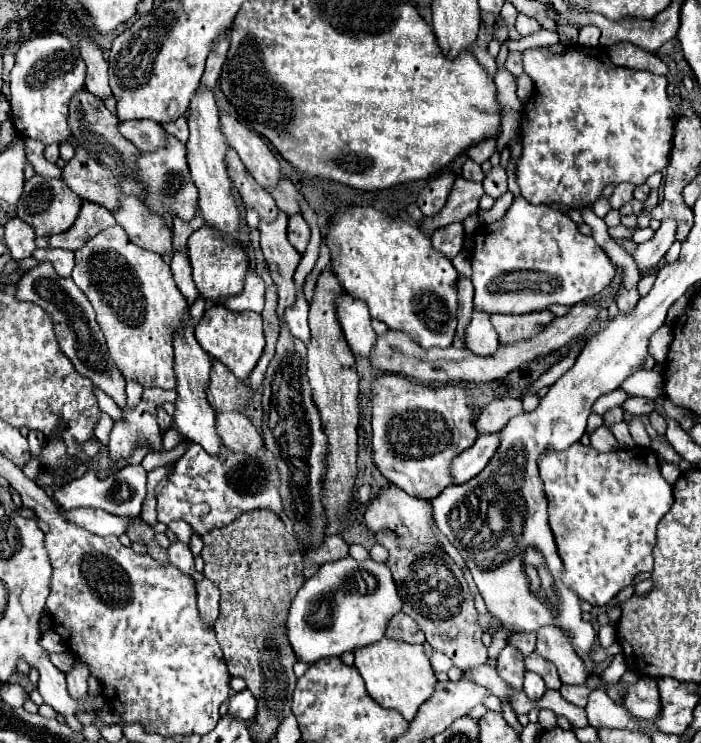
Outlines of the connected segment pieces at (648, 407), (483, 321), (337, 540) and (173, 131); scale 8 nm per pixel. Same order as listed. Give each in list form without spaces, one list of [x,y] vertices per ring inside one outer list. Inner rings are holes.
[[[630,397],[628,401],[622,403],[622,411],[630,415],[648,415],[654,411],[654,403],[644,397]]]
[[[474,311],[472,321],[466,329],[466,345],[472,353],[476,355],[494,355],[496,349],[500,347],[498,335],[494,327],[490,325],[490,315],[484,315],[484,311]]]
[[[326,535],[324,545],[320,545],[318,549],[312,549],[306,559],[310,559],[316,565],[324,565],[342,557],[348,557],[348,543],[340,537],[340,535]]]
[[[180,117],[180,119],[176,119],[176,121],[168,123],[168,125],[164,125],[164,129],[166,129],[166,133],[168,133],[168,135],[174,135],[174,137],[176,137],[176,139],[180,139],[182,143],[188,139],[188,125],[186,125],[186,117]]]

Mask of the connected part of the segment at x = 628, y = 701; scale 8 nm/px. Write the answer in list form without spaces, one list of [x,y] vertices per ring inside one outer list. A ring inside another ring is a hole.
[[[640,677],[634,685],[628,685],[624,693],[624,707],[636,717],[656,719],[656,715],[660,713],[660,695],[656,679]]]

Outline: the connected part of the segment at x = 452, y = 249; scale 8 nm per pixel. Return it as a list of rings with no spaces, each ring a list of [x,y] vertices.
[[[450,223],[446,227],[440,227],[430,235],[430,241],[436,247],[436,251],[440,251],[448,259],[454,259],[464,245],[464,225]]]

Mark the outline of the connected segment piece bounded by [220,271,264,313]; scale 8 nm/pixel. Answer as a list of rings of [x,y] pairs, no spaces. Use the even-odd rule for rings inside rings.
[[[248,271],[244,289],[240,295],[228,297],[220,301],[230,311],[256,311],[262,313],[264,307],[264,281],[256,271]]]

